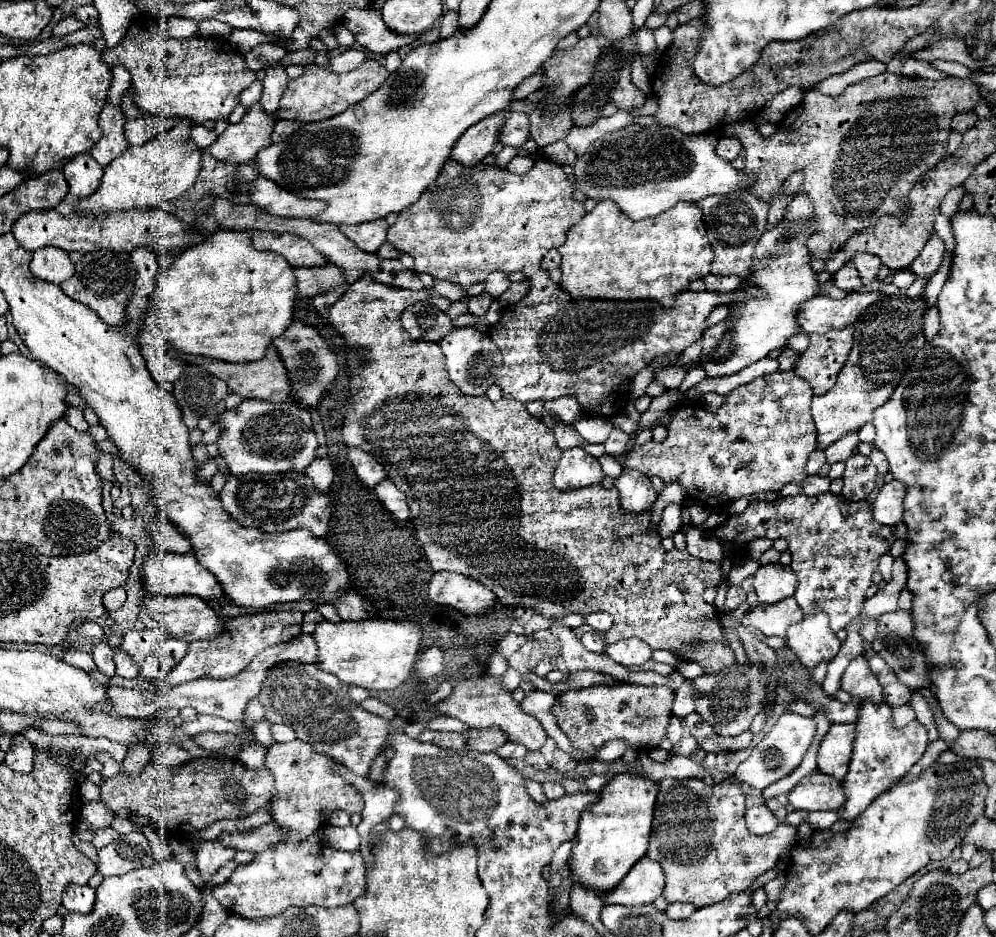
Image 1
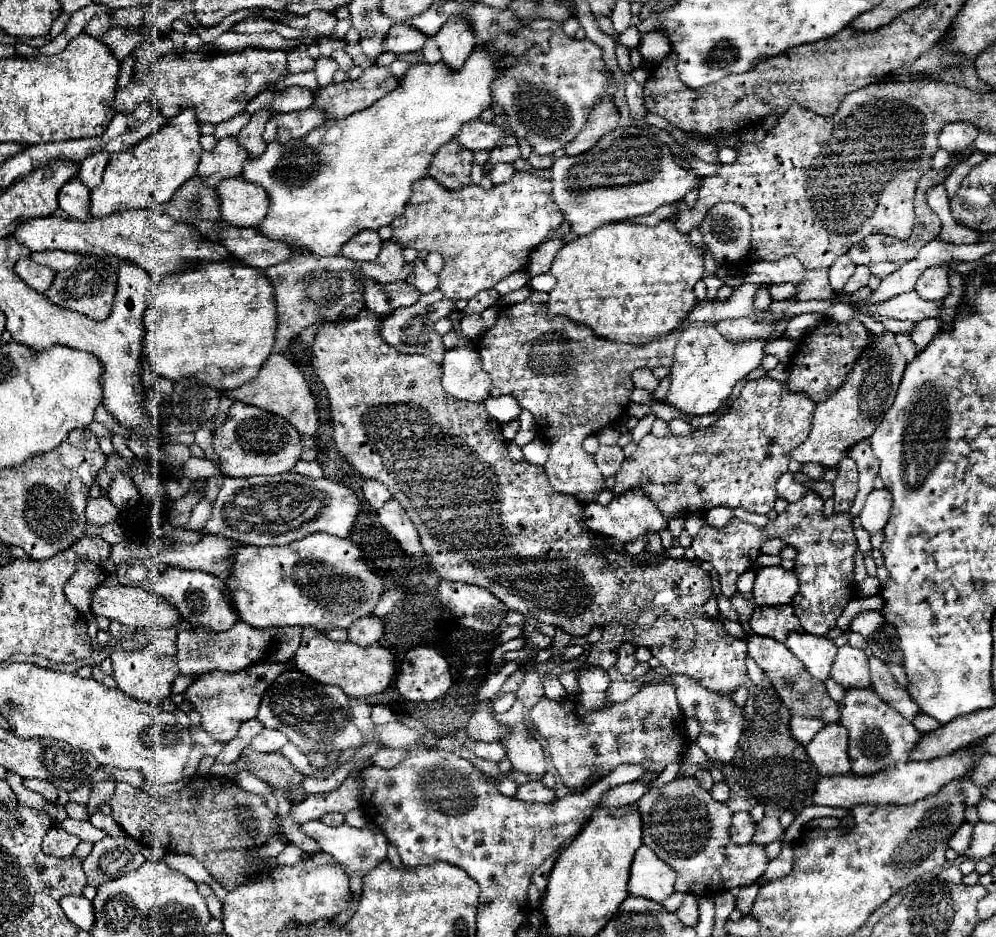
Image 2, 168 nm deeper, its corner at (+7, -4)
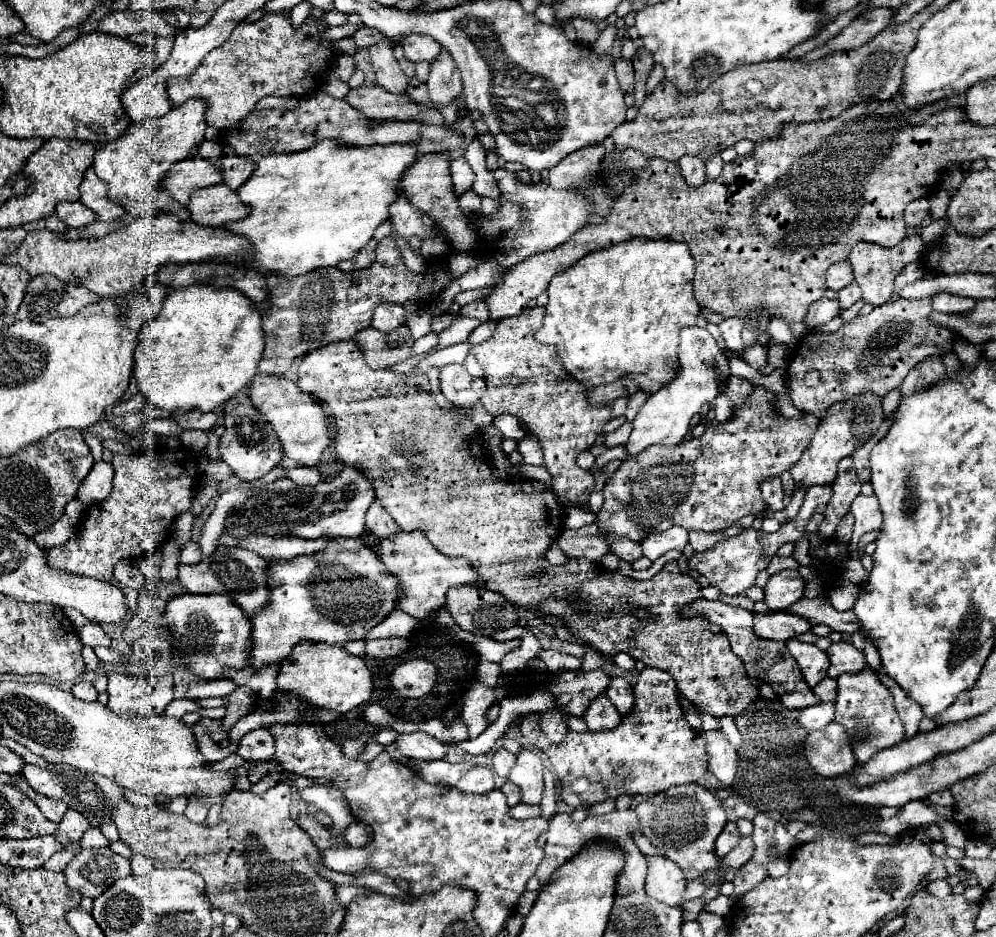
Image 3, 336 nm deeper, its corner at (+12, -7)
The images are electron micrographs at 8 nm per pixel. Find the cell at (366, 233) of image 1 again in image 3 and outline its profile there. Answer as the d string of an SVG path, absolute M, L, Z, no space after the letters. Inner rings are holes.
M370 239L368 245L364 249L360 249L350 261L342 261L340 263L340 269L342 271L354 271L354 269L364 269L364 267L370 267L374 263L374 257L376 257L376 241Z

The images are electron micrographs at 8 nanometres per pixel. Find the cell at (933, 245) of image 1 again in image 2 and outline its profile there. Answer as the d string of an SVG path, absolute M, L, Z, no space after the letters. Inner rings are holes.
M945 266L927 268L927 270L919 276L915 290L917 290L919 294L923 294L925 300L943 302L945 296L949 294L949 280L947 280L947 270L945 270Z

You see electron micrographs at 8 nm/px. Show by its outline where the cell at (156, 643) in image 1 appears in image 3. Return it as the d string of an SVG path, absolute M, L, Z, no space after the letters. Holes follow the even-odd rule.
M108 673L108 707L122 717L162 715L174 699L172 675L138 677L130 673Z

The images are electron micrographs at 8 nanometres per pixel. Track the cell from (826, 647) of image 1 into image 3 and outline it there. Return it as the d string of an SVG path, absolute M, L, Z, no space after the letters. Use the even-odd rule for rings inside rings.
M798 639L786 641L786 647L792 653L792 657L796 659L798 667L810 687L814 687L816 683L820 683L826 677L828 667L830 667L826 651L818 649L816 645L810 645L810 643L800 643Z

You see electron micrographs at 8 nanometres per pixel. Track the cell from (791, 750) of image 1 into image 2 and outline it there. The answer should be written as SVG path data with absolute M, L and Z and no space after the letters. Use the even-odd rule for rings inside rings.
M793 716L791 718L791 734L797 742L801 744L809 744L811 738L825 726L825 722L821 718L801 718L801 716Z

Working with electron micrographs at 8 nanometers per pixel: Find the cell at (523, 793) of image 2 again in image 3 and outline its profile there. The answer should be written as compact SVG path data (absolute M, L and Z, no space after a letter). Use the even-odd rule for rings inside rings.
M506 781L506 783L500 787L500 791L506 795L506 801L508 801L510 807L514 807L514 805L518 805L518 803L522 801L520 789L518 789L514 783L510 783L510 781Z

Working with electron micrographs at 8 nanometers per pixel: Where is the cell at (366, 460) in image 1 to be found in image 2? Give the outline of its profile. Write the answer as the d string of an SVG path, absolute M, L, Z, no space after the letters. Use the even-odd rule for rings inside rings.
M365 480L363 482L363 496L365 500L371 504L371 508L377 512L387 500L391 500L391 492L387 490L387 486L375 482L375 480Z

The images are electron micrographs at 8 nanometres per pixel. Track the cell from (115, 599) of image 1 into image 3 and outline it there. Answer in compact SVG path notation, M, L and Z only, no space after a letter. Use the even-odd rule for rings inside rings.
M89 623L81 627L78 635L80 640L84 645L94 648L98 645L110 646L111 640L100 627L100 625L95 623Z

